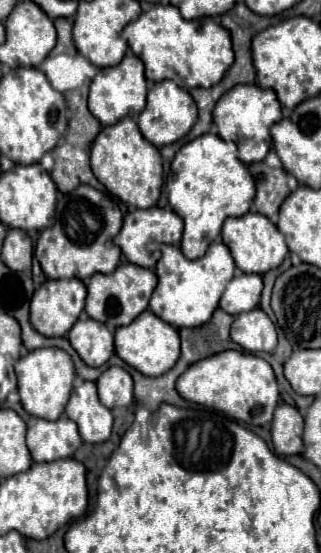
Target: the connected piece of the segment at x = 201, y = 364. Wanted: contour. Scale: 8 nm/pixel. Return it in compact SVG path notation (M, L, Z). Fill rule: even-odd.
M223 351L219 355L205 357L177 379L177 391L183 399L217 409L227 417L247 425L267 425L273 419L273 411L279 401L277 381L267 361L243 351Z

